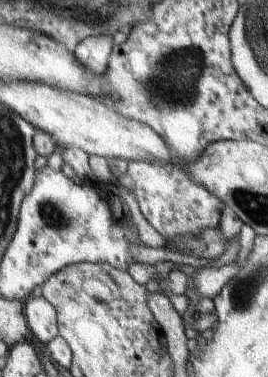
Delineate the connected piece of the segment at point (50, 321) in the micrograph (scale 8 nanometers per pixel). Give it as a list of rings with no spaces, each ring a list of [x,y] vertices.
[[[29,296],[25,301],[26,319],[29,320],[32,338],[40,345],[46,345],[58,335],[57,313],[51,303],[41,297]]]

